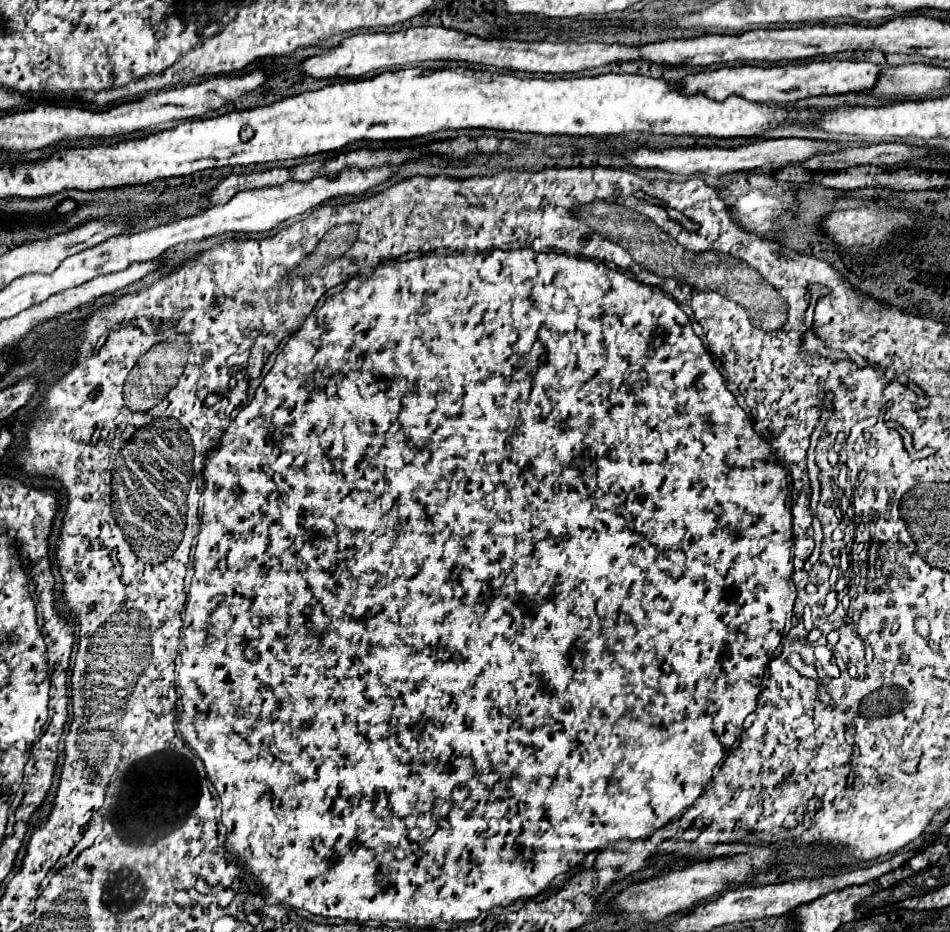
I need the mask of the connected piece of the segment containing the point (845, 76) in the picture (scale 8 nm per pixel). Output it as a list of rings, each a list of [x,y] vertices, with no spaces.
[[[807,62],[807,64],[787,64],[787,66],[735,66],[735,68],[717,68],[705,70],[699,74],[685,76],[679,80],[679,92],[683,96],[695,96],[695,92],[703,92],[703,96],[711,96],[711,100],[727,100],[727,96],[743,96],[751,102],[795,102],[807,96],[821,94],[847,94],[861,92],[873,88],[881,66],[871,62]]]

